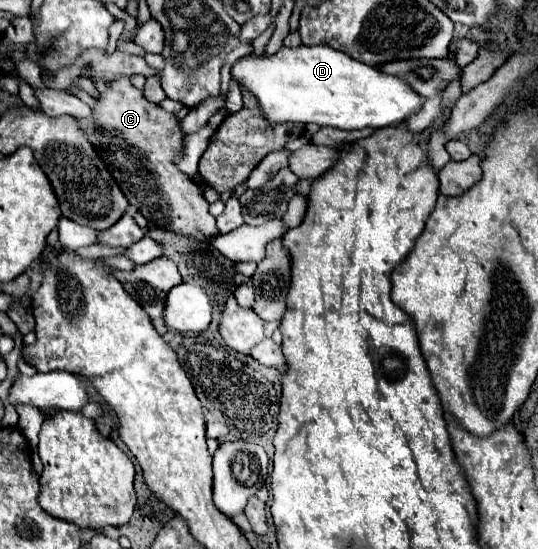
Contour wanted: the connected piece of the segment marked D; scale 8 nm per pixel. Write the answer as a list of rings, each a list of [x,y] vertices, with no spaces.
[[[300,45],[294,49],[280,47],[274,55],[248,55],[238,59],[232,65],[232,79],[244,87],[250,95],[256,97],[264,119],[270,125],[278,123],[316,123],[320,127],[338,127],[338,129],[380,129],[388,125],[398,125],[410,119],[414,113],[422,109],[422,99],[414,93],[404,79],[396,79],[392,75],[382,73],[376,67],[364,65],[346,53],[340,53],[328,45]]]

